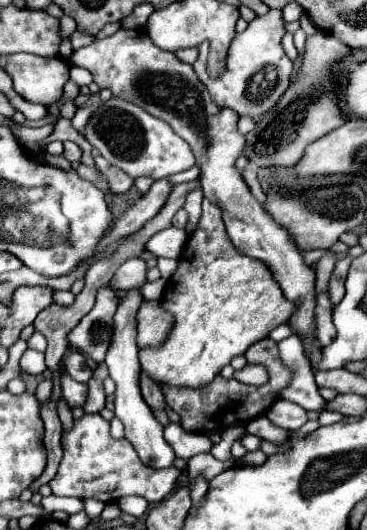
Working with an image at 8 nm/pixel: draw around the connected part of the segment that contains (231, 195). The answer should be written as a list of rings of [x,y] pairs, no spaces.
[[[118,29],[112,37],[94,41],[88,47],[74,51],[70,63],[88,69],[100,89],[108,87],[114,97],[130,101],[150,115],[166,121],[174,129],[174,133],[190,145],[196,157],[196,165],[200,167],[200,185],[204,197],[222,209],[224,225],[232,245],[238,249],[238,253],[250,255],[270,265],[286,299],[300,303],[296,313],[288,321],[290,327],[296,333],[314,339],[316,273],[302,261],[302,255],[290,241],[288,231],[282,229],[282,225],[276,223],[272,215],[268,215],[252,197],[240,171],[234,167],[234,161],[244,149],[244,135],[238,133],[236,125],[238,113],[234,113],[232,109],[218,109],[218,105],[210,101],[206,85],[198,81],[192,65],[178,61],[178,57],[170,51],[158,49],[144,29]]]

